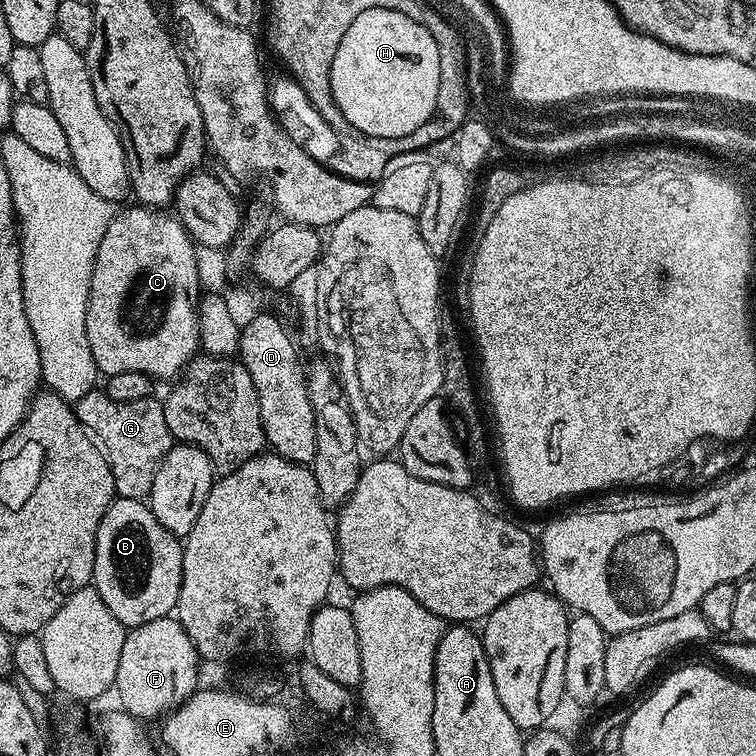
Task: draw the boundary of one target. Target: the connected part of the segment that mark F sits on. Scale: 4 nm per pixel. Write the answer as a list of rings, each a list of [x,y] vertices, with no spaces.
[[[163,616],[131,629],[124,638],[113,684],[121,709],[141,722],[159,719],[198,690],[200,659],[185,628],[175,617]]]

